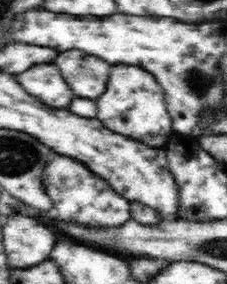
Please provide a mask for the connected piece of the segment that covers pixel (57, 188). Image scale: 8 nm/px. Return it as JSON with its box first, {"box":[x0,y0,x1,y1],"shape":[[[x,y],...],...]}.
{"box":[42,155,133,227],"shape":[[[58,155],[44,166],[42,171],[43,188],[53,202],[50,210],[53,217],[67,219],[87,227],[120,227],[133,215],[130,202],[122,198],[111,185],[89,170],[84,163],[64,155]]]}

